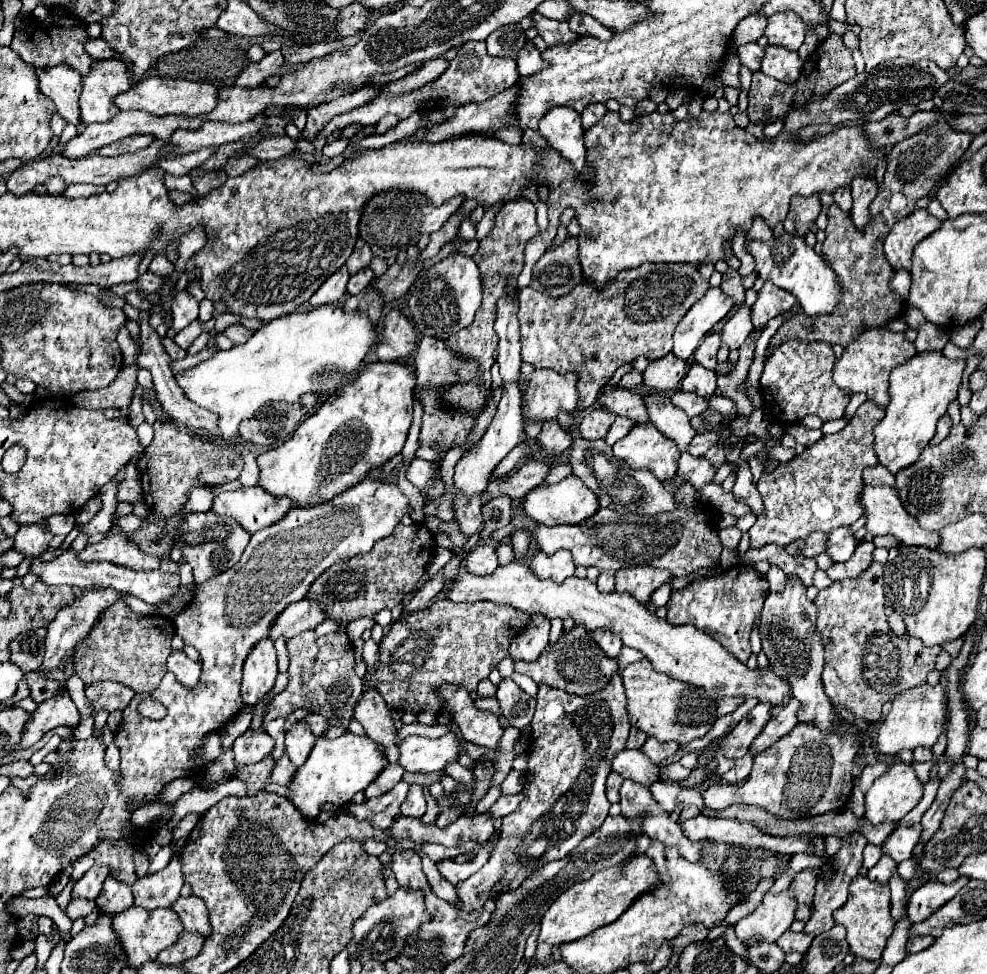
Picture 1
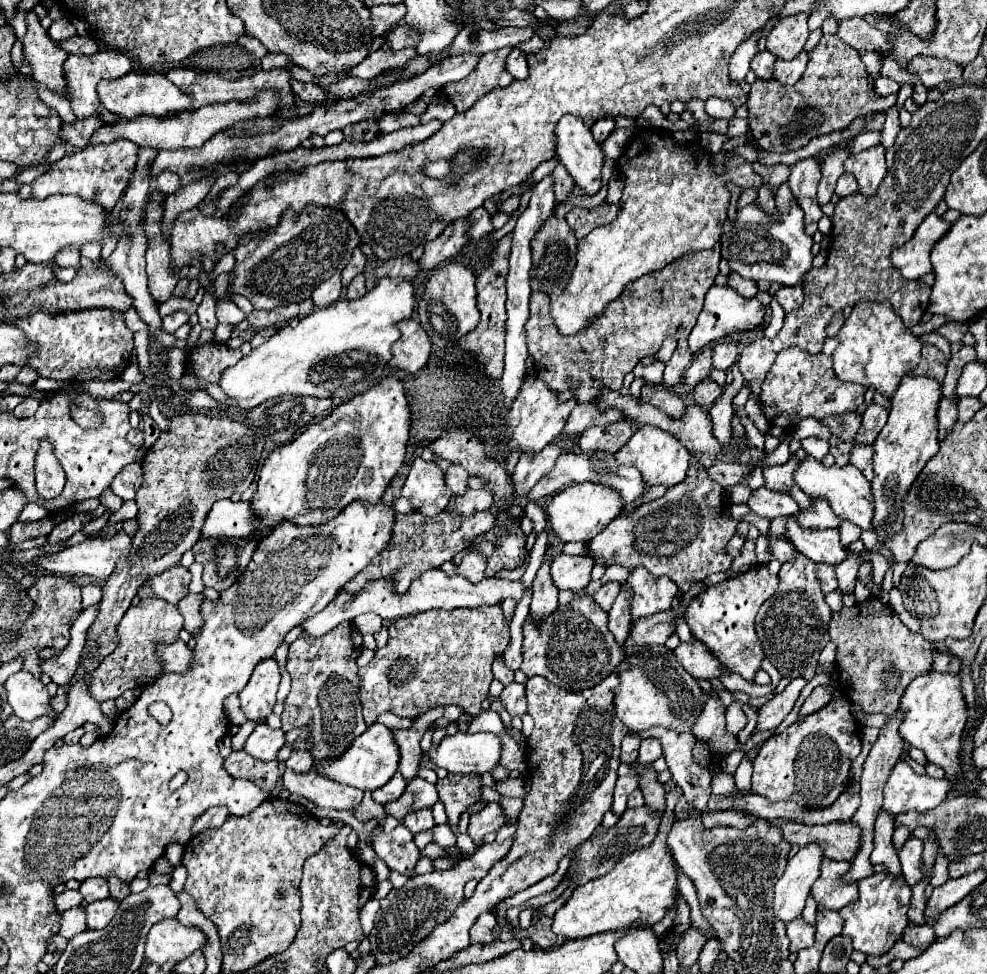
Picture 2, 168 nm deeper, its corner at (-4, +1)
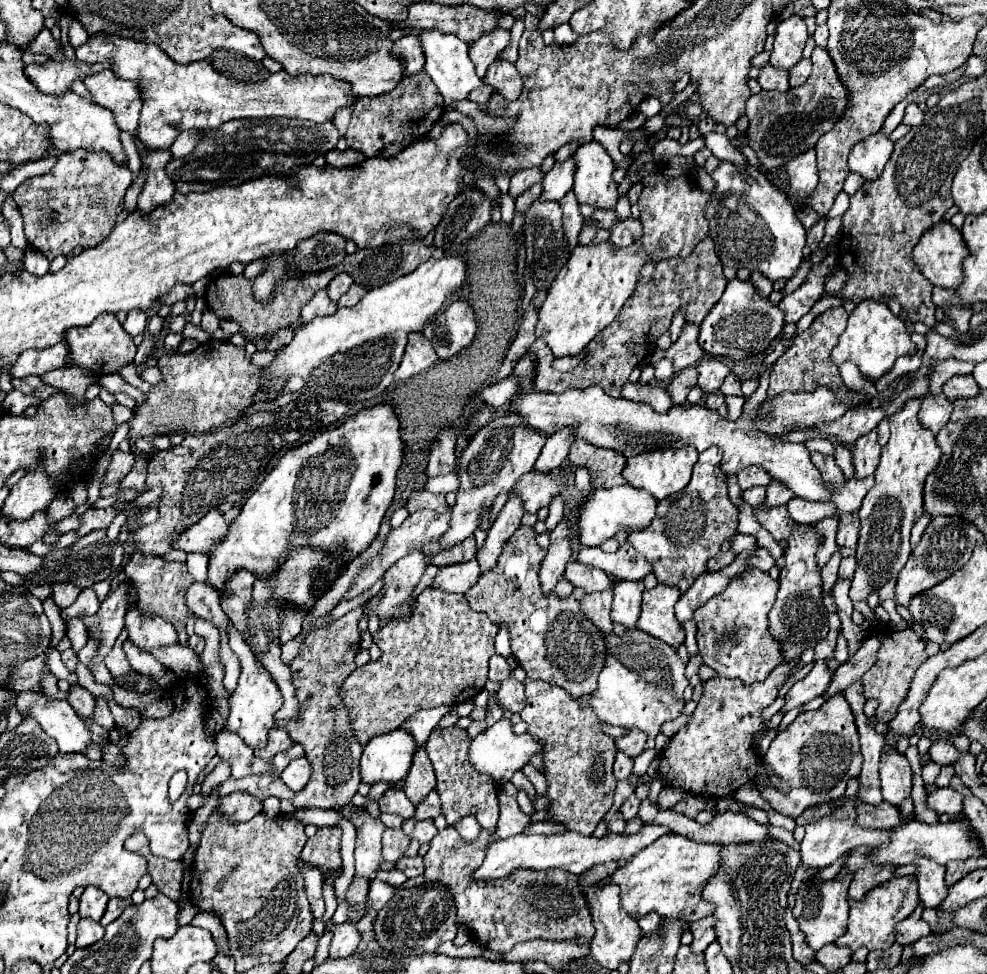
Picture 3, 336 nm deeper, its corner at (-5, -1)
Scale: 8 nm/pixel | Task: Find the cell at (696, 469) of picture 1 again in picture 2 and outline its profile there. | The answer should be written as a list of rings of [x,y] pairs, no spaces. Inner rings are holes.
[[[717,462],[715,466],[711,466],[709,476],[715,478],[715,482],[719,482],[723,488],[731,488],[737,486],[745,480],[745,476],[751,474],[751,468],[743,466],[743,464],[725,464],[725,462]]]

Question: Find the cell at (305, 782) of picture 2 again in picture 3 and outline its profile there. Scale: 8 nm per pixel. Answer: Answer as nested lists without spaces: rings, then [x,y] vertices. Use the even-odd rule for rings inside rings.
[[[346,804],[344,808],[336,810],[342,818],[350,820],[356,830],[356,876],[364,876],[370,878],[370,874],[378,868],[378,864],[382,862],[380,856],[380,838],[382,832],[386,830],[386,826],[382,824],[380,818],[370,816],[364,808],[356,808],[354,804]]]

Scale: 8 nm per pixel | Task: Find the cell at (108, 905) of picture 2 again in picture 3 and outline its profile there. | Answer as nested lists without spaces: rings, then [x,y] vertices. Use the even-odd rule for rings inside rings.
[[[82,918],[78,922],[78,938],[76,938],[76,948],[84,948],[94,944],[96,940],[100,940],[104,936],[104,926],[96,920],[90,918]]]

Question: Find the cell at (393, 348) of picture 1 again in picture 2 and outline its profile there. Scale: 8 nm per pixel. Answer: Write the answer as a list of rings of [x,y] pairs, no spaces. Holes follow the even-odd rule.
[[[411,318],[411,320],[399,322],[399,330],[401,330],[401,338],[393,344],[393,358],[389,366],[393,370],[415,374],[427,364],[433,348],[429,344],[425,330],[417,320]]]

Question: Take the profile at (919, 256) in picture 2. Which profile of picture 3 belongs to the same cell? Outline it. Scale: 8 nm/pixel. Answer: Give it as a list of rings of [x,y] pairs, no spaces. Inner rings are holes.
[[[944,220],[924,232],[912,252],[912,264],[918,266],[922,276],[934,286],[956,288],[962,280],[962,260],[966,256],[968,248],[960,230]]]

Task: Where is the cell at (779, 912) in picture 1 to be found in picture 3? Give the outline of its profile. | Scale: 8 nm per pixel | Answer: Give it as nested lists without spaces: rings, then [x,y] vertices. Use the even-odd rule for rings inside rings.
[[[846,804],[844,808],[840,808],[836,812],[836,816],[820,818],[820,820],[808,824],[806,826],[806,836],[800,842],[802,864],[806,868],[826,868],[832,862],[836,862],[844,852],[852,850],[854,846],[872,847],[874,844],[884,844],[884,840],[888,840],[888,832],[884,832],[884,829],[860,828],[860,826],[856,826],[854,818],[856,818],[856,812],[854,812],[852,804]]]

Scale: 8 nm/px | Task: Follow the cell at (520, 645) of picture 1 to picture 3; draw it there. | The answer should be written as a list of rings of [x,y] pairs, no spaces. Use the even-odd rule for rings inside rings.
[[[562,522],[550,532],[550,546],[538,572],[540,586],[546,596],[552,594],[556,582],[564,574],[564,564],[570,560],[570,554],[572,554],[572,548],[568,540],[568,524]]]

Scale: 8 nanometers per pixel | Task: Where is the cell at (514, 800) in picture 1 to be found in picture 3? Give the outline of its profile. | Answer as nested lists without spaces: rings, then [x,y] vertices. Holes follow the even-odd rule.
[[[464,816],[464,820],[458,820],[454,828],[460,832],[460,836],[466,842],[474,842],[482,832],[482,828],[480,828],[480,824],[478,824],[478,820],[474,816]]]

